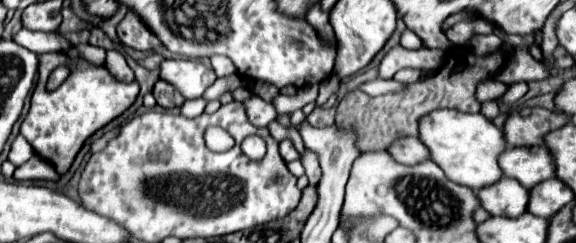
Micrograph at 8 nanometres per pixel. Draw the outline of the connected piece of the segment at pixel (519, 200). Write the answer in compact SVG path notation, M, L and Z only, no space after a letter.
M502 178L496 184L480 188L476 196L490 216L516 218L526 212L530 192L518 180Z

